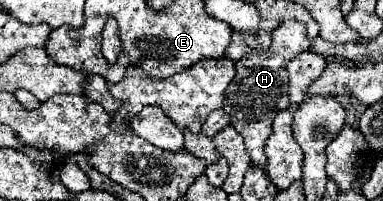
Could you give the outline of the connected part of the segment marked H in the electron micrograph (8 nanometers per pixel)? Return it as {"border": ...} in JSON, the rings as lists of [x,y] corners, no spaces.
{"border":[[[295,19],[289,23],[281,23],[281,27],[273,31],[271,39],[273,43],[269,51],[251,51],[249,55],[245,55],[245,59],[239,59],[235,63],[237,73],[233,77],[233,83],[229,83],[225,91],[225,103],[223,103],[223,111],[231,117],[231,125],[245,139],[245,147],[253,159],[253,165],[259,167],[267,167],[265,163],[267,157],[263,153],[263,147],[267,137],[271,135],[271,123],[277,111],[289,107],[289,93],[287,93],[289,81],[287,81],[285,63],[293,59],[297,53],[309,49],[311,43],[305,37],[305,25]]]}

